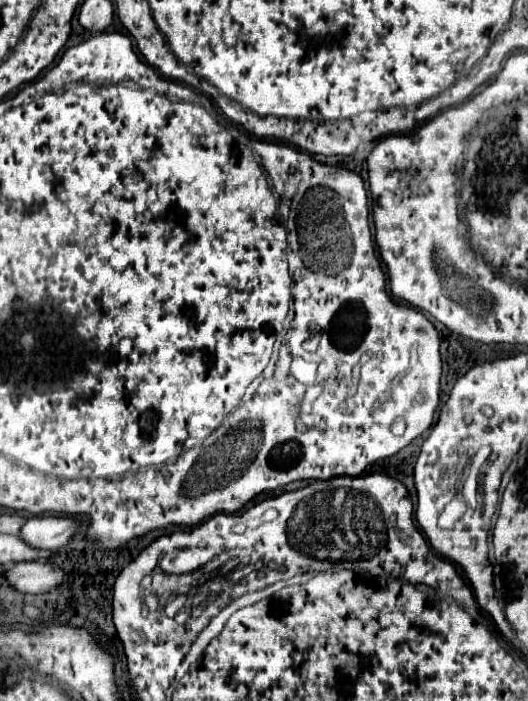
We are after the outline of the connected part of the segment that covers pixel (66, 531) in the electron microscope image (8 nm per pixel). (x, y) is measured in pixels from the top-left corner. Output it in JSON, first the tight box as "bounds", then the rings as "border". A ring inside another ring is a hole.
{"bounds":[21,516,77,550],"border":[[[31,516],[21,526],[21,540],[39,550],[57,550],[63,548],[71,536],[77,532],[75,520],[67,518],[41,518]]]}

